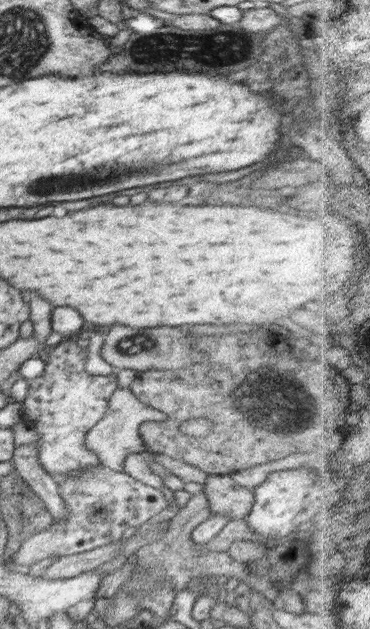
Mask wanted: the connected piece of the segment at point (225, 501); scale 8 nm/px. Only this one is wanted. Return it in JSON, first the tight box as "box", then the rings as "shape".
{"box":[205,474,254,521],"shape":[[[212,474],[205,481],[205,494],[211,515],[222,515],[239,521],[254,506],[253,489],[247,489],[228,475]]]}

